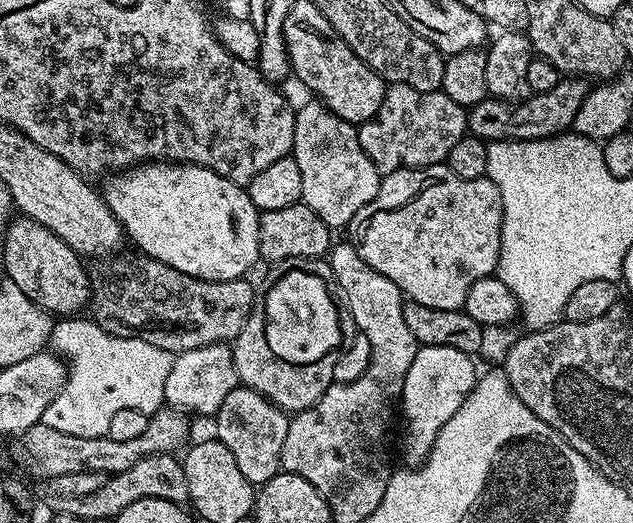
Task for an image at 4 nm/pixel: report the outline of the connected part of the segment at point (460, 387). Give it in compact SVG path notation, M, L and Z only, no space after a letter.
M446 345L417 346L414 362L410 365L410 370L407 371L404 378L398 404L399 410L401 412L404 410L404 459L408 462L405 464L423 463L424 458L430 453L442 425L446 425L446 421L450 421L450 417L454 417L454 413L458 413L462 401L466 401L466 397L474 389L478 370L476 371L472 362L474 362L473 356L462 353L458 349L450 349Z

